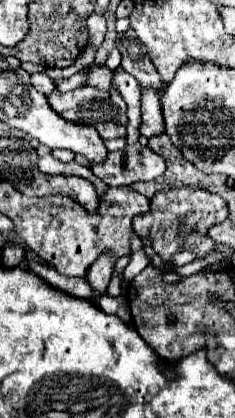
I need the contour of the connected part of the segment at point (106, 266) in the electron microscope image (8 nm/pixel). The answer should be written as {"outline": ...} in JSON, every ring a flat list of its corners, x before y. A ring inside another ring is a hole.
{"outline":[[101,254,91,264,91,268,87,270,87,280,95,288,95,294,103,294,107,290,113,270,115,270,115,258,111,254]]}

